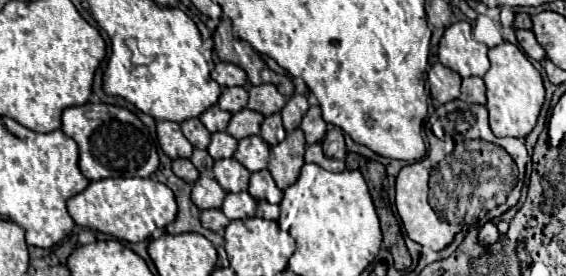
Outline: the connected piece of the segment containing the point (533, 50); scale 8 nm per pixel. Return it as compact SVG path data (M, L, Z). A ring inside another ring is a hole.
M519 29L519 31L517 31L517 41L519 41L519 45L523 47L523 51L525 51L531 59L535 59L535 61L545 59L545 51L543 51L543 47L537 43L533 31L523 31L523 29Z

